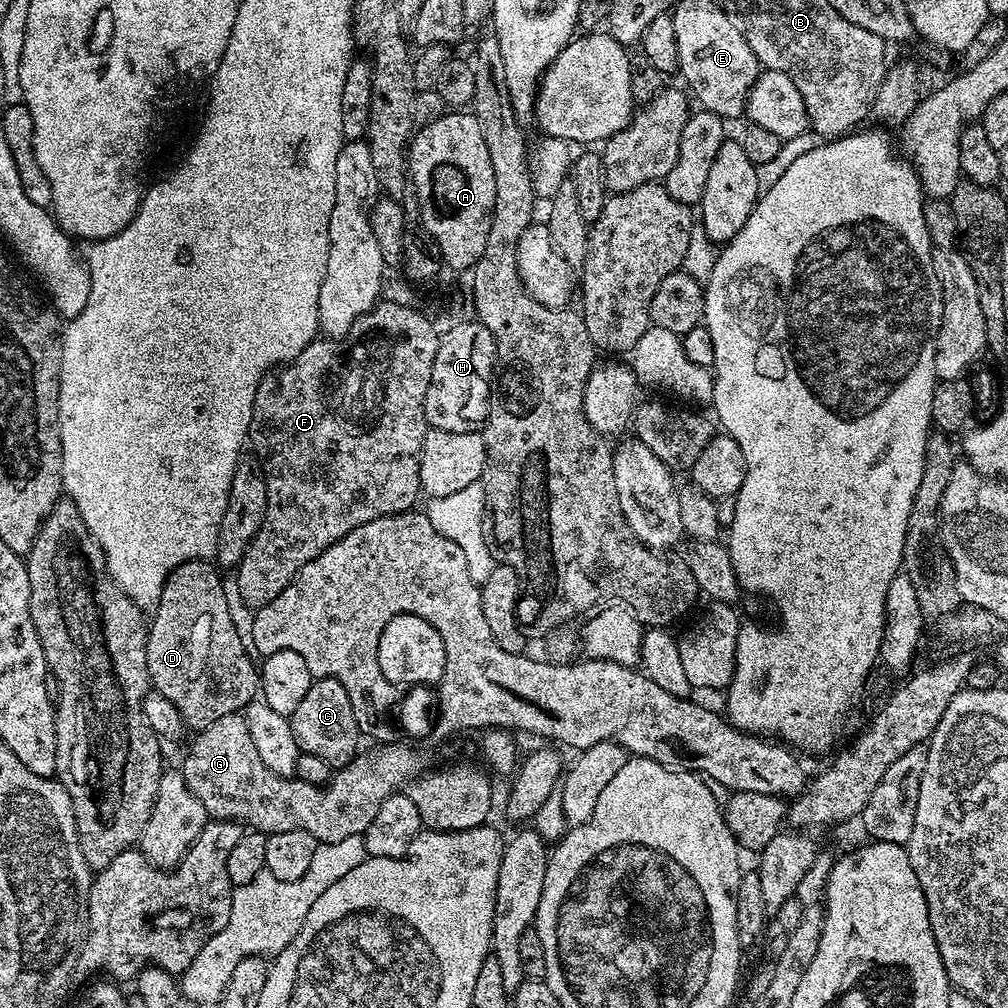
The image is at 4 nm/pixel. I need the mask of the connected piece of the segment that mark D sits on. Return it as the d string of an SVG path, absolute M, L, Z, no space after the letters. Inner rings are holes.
M212 560L182 562L166 578L162 598L147 625L146 662L151 687L174 702L192 730L247 708L257 699L260 687L260 673L248 657L245 637L240 637L232 621L232 608L220 575L221 569Z

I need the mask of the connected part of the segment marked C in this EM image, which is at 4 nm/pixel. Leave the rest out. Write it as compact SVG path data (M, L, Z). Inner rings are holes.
M334 678L313 679L310 690L306 690L306 698L302 698L298 710L294 710L290 719L300 751L322 758L333 769L343 768L358 755L359 748L356 747L362 743L362 737L354 722L350 698L346 698L346 686L342 686L342 682Z

